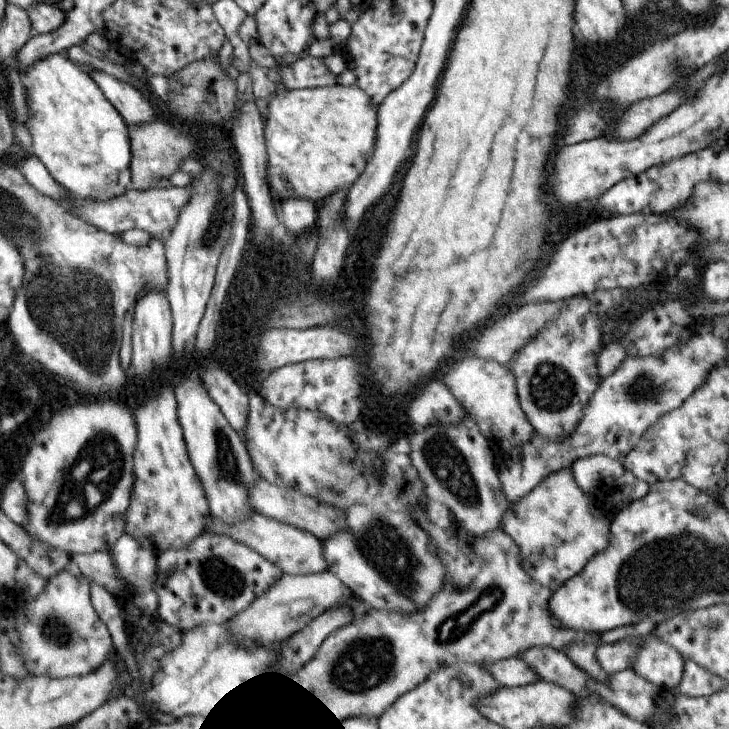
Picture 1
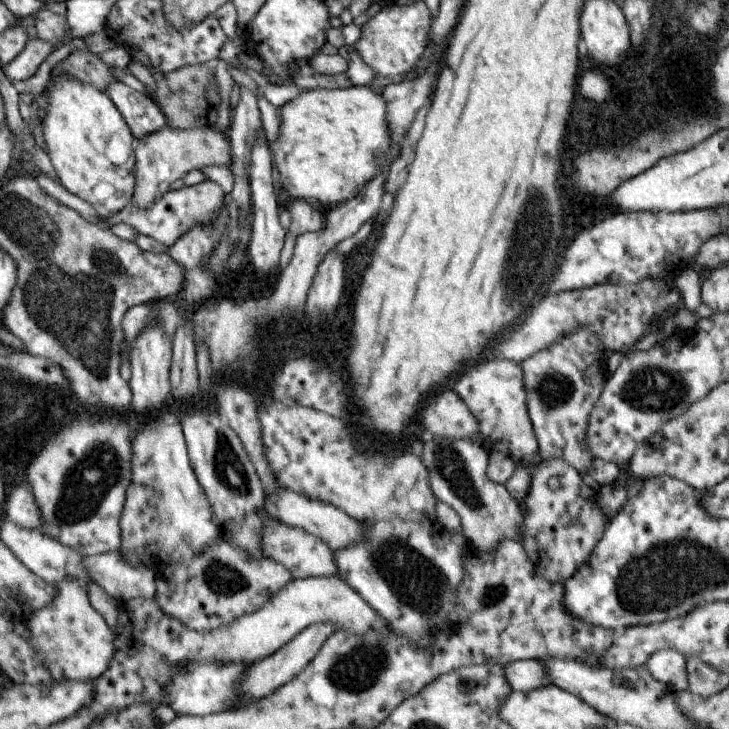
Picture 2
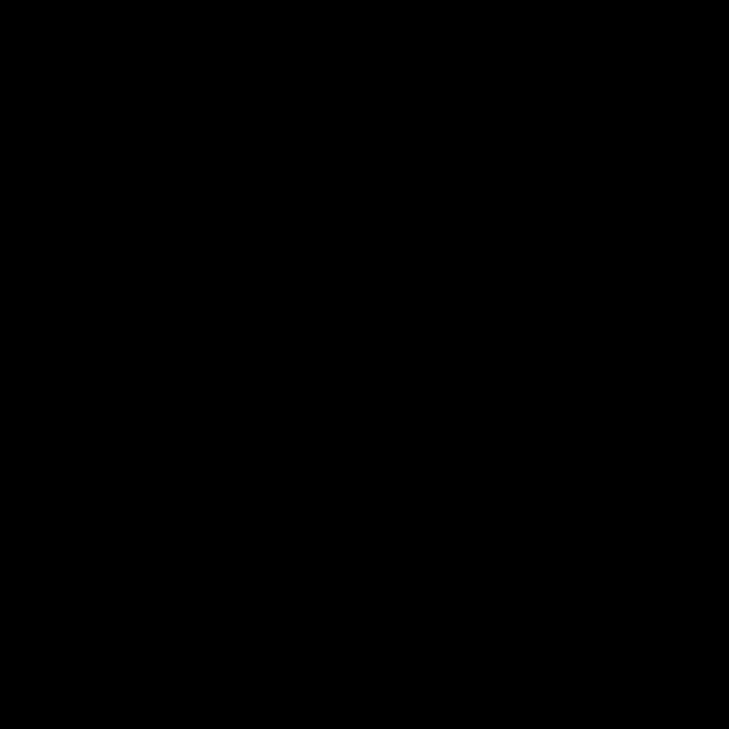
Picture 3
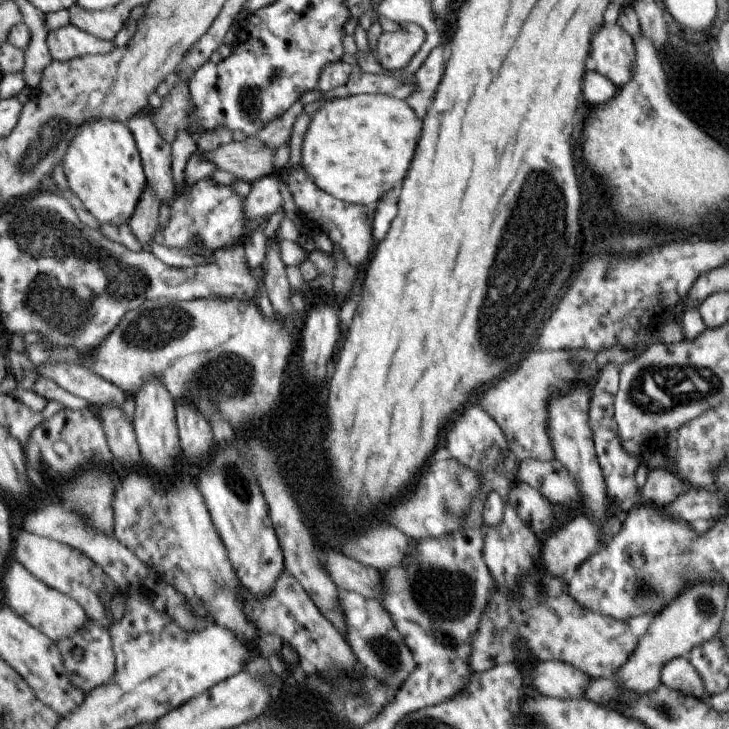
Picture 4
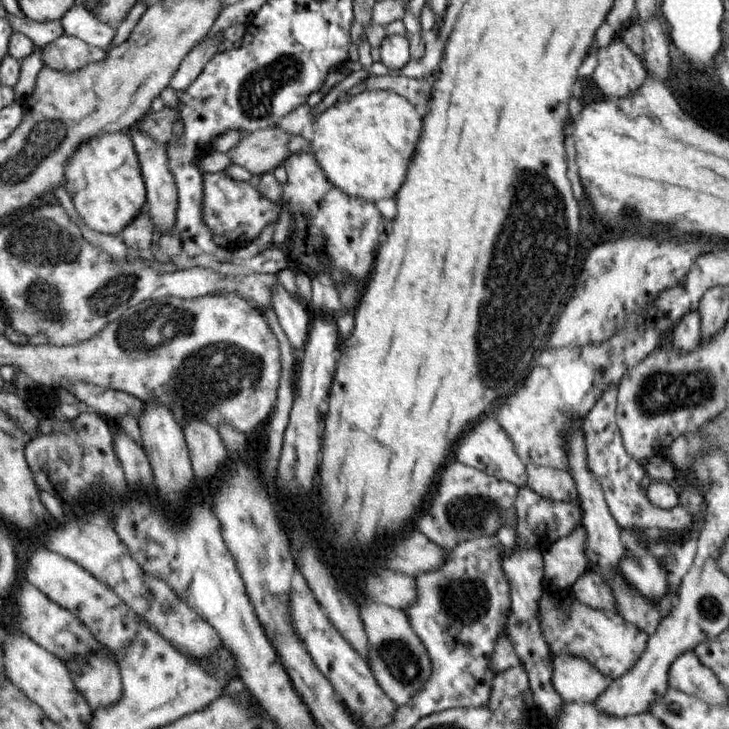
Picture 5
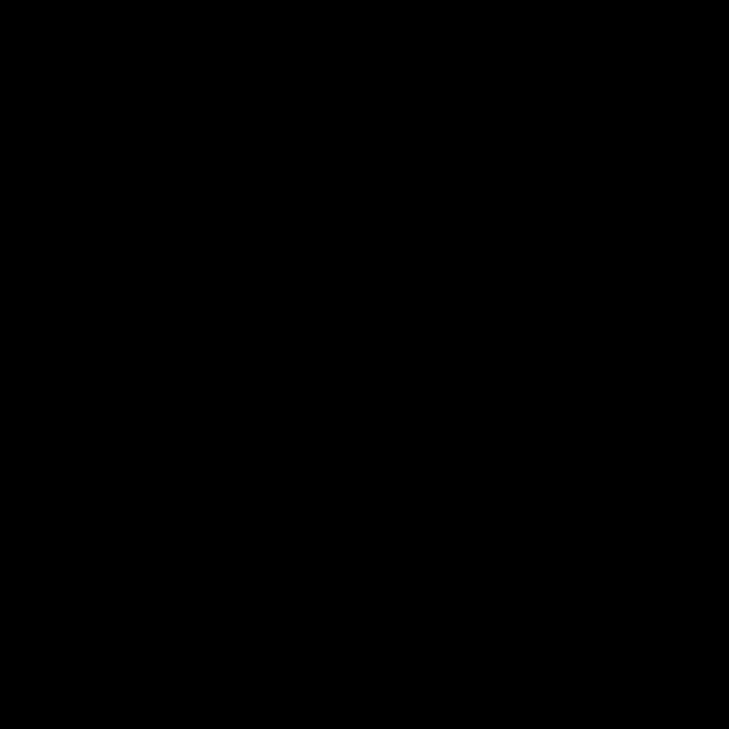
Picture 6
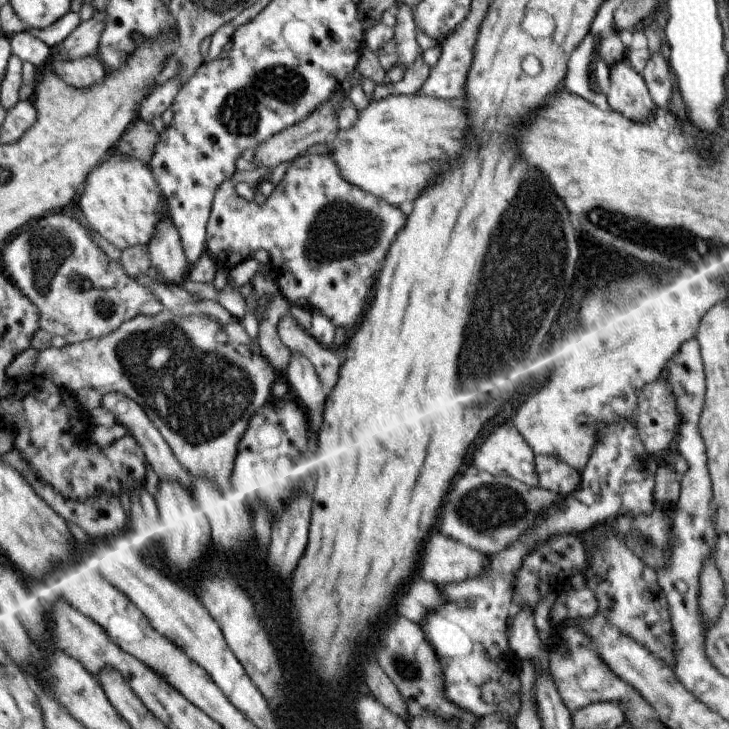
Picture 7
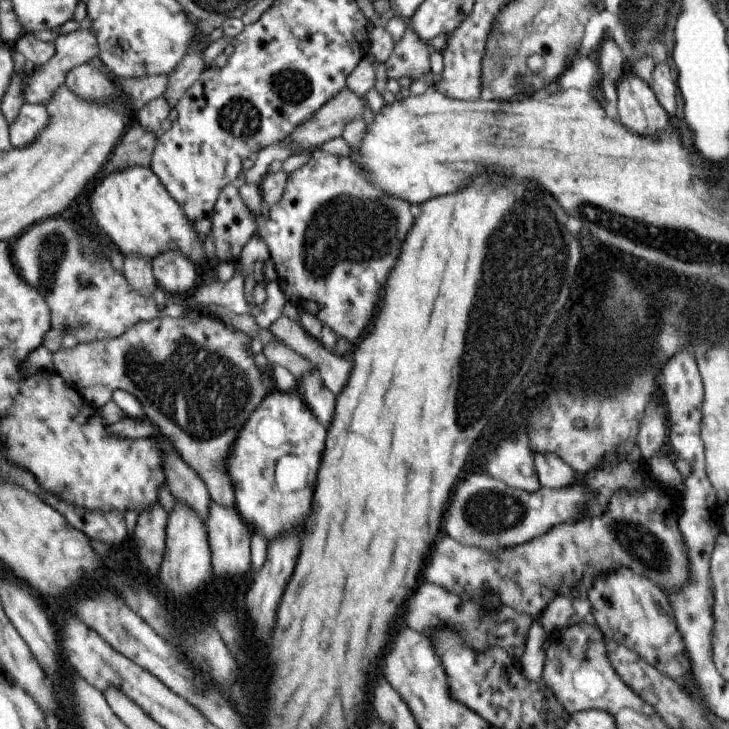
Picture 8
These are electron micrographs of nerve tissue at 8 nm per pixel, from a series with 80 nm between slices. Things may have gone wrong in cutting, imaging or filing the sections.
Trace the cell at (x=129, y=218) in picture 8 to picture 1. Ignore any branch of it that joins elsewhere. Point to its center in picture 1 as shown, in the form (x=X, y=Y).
(x=84, y=143)

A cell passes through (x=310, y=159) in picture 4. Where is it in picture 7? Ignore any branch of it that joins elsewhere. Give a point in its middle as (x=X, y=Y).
(x=399, y=145)

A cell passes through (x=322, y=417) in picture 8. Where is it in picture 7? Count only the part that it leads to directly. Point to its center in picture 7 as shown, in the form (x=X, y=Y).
(x=301, y=377)

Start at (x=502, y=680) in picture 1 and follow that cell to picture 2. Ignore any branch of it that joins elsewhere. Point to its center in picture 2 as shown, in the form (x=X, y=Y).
(x=522, y=675)

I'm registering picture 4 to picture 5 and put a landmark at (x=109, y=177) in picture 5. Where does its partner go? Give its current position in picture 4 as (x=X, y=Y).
(x=115, y=174)

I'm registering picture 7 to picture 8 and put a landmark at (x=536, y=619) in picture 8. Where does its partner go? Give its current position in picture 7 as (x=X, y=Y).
(x=540, y=617)

